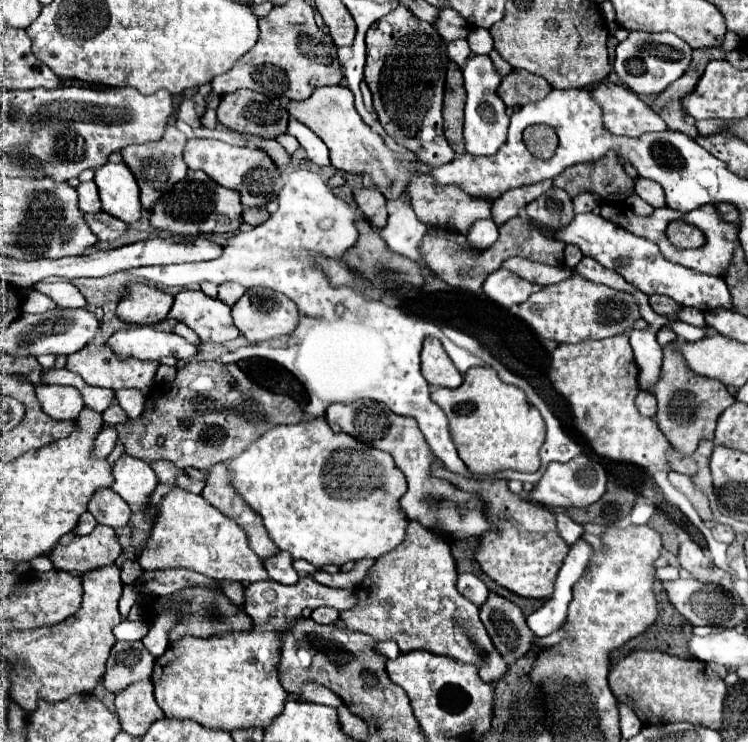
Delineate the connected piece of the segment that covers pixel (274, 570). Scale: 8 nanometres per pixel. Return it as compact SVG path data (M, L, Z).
M278 551L276 555L272 555L264 561L264 567L266 567L270 579L284 583L284 585L294 585L294 583L298 583L300 577L298 577L296 569L292 567L292 561L294 559L286 551Z

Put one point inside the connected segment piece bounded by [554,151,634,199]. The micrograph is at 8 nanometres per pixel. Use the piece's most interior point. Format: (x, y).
(606, 176)

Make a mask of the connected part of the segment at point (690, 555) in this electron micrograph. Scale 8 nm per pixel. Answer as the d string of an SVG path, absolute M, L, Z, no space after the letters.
M688 539L688 541L684 541L680 545L678 563L686 571L690 571L690 575L694 575L698 581L702 581L702 583L716 583L716 585L722 585L724 589L732 591L732 577L730 577L730 573L722 571L720 567L716 567L704 555L704 551L700 549L700 545L694 543L692 539Z

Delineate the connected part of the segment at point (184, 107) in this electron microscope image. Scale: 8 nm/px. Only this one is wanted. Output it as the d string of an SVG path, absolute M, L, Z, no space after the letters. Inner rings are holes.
M186 99L186 101L182 101L182 105L180 105L180 109L178 109L178 119L182 119L184 123L188 123L190 127L200 127L200 117L196 115L196 111L194 111L194 101L192 99Z

